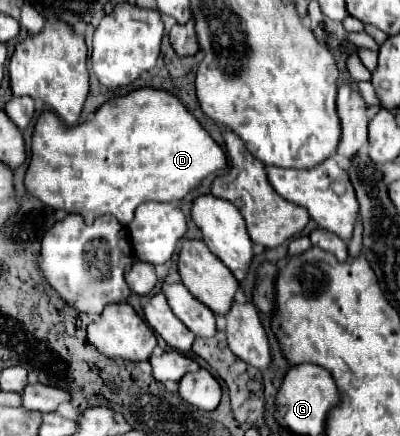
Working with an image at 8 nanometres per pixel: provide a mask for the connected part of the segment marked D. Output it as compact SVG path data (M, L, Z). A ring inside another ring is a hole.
M143 87L123 97L103 103L93 119L81 125L65 125L55 113L43 111L35 123L31 139L31 161L25 171L25 189L53 209L79 213L85 221L93 221L103 213L117 217L121 225L133 219L137 205L145 201L181 201L207 175L223 169L227 163L223 149L199 125L199 121L183 107L183 103L165 91Z

